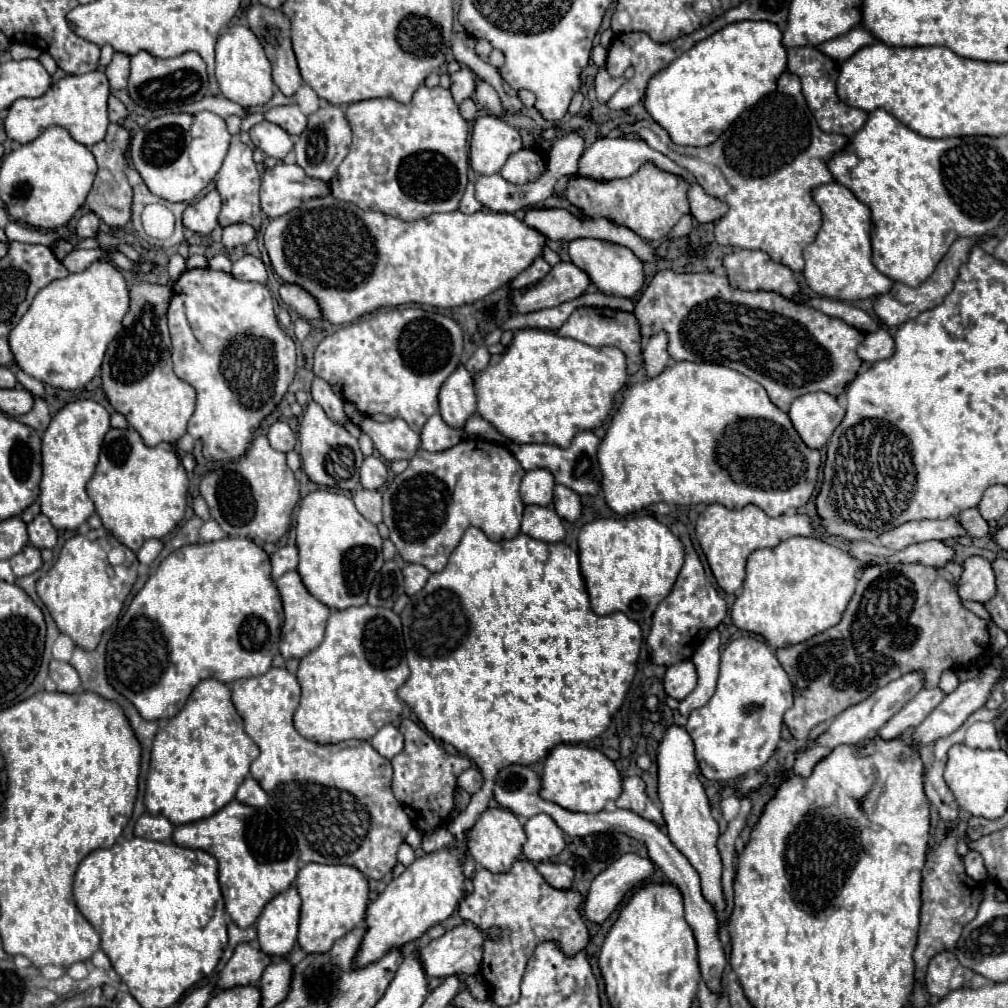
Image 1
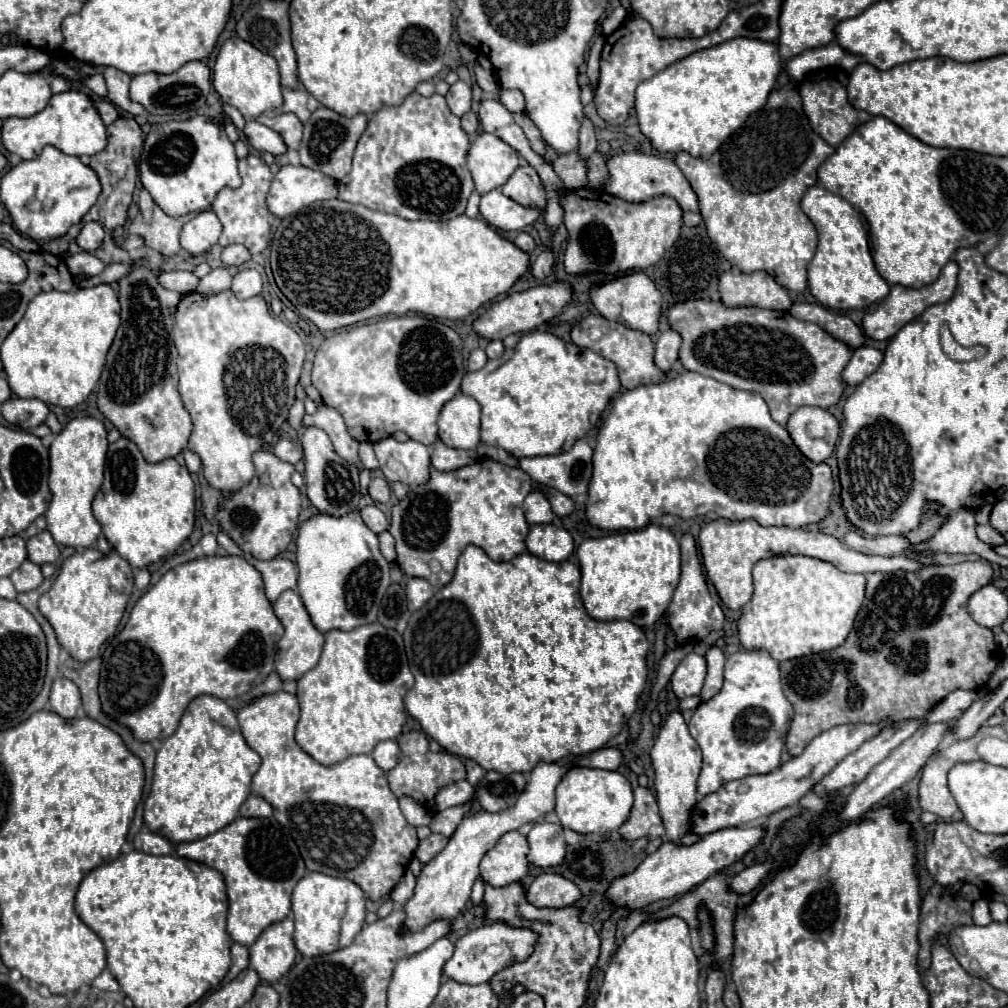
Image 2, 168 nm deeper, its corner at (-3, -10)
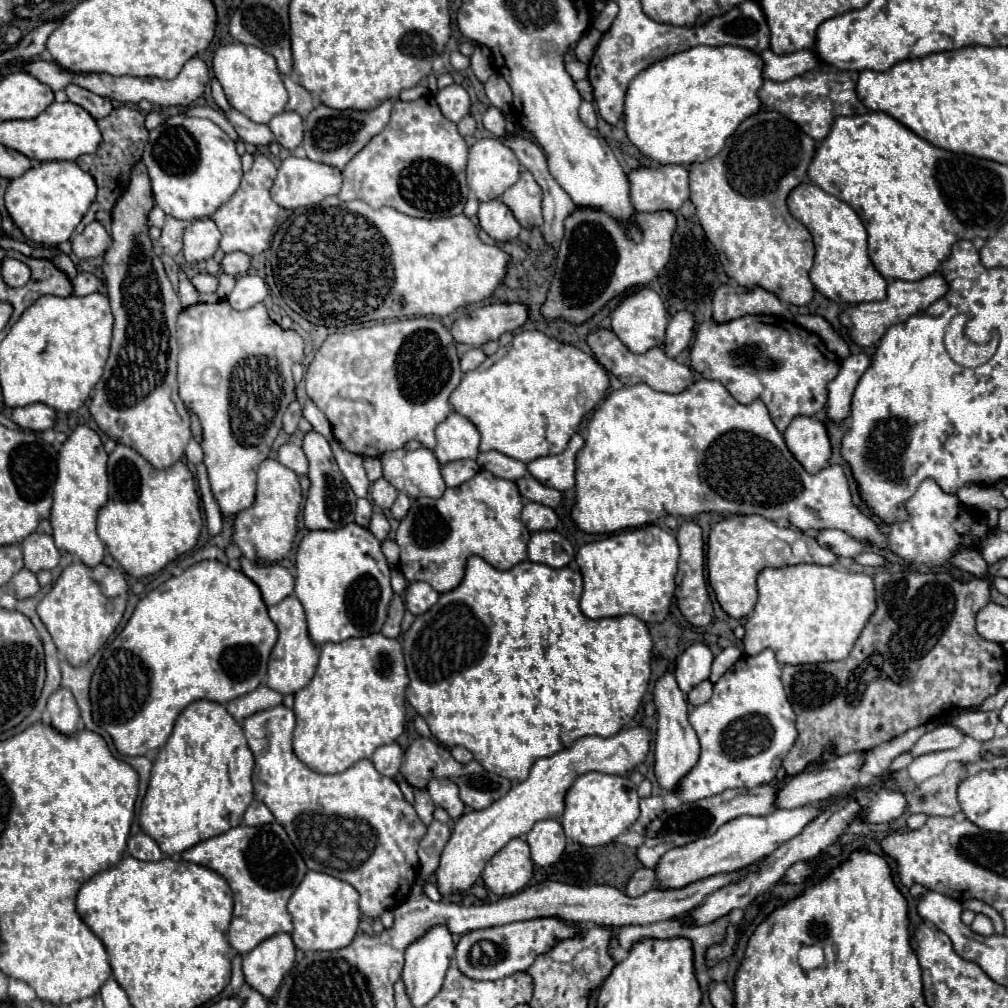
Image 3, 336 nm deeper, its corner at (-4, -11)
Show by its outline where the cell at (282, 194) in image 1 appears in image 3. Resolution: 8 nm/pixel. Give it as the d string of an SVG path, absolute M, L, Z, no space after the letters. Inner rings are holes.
M286 157L278 169L276 181L272 185L272 199L286 207L286 209L298 209L298 207L306 207L312 203L318 203L330 195L336 195L342 187L342 171L332 167L332 165L324 165L324 163L316 163L310 159L302 159L302 157Z

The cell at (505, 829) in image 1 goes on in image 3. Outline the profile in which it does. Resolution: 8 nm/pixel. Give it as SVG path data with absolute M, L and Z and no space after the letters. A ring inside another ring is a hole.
M512 839L488 861L482 879L494 895L504 897L522 891L532 879L532 871L528 843L524 839Z

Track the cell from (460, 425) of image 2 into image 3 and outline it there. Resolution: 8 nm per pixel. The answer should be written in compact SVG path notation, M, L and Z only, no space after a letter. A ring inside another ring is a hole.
M456 411L436 427L436 439L438 445L434 447L434 453L442 465L458 459L476 459L478 455L480 433L466 417L458 415Z

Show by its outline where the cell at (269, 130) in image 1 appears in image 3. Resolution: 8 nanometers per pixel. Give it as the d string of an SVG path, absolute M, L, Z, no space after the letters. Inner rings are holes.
M236 109L224 111L224 117L234 125L234 129L238 131L238 135L240 135L240 139L244 143L250 143L250 145L268 145L268 143L274 141L272 131L266 125L260 125L260 123L250 121L248 117L244 117Z

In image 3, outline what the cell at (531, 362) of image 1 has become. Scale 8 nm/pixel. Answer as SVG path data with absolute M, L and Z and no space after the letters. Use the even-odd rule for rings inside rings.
M522 331L522 333L514 335L512 347L508 347L508 351L506 351L504 357L500 357L500 359L498 359L496 363L492 363L492 365L488 365L486 358L478 369L468 371L468 373L462 377L460 385L458 385L458 387L452 391L452 395L450 395L450 405L454 407L456 413L460 413L462 417L470 419L470 421L476 425L476 429L480 431L480 435L482 435L480 451L500 451L500 453L504 453L504 455L508 455L508 457L512 457L512 459L518 459L518 461L522 461L522 463L528 463L528 461L534 461L536 457L562 453L562 451L566 449L570 437L578 431L578 425L580 425L580 421L584 419L584 415L596 407L596 403L602 399L602 395L604 395L606 389L608 389L608 375L606 375L604 367L602 367L594 357L582 353L580 349L576 349L576 347L572 347L572 345L554 341L554 339L546 337L546 335L540 333L540 331Z

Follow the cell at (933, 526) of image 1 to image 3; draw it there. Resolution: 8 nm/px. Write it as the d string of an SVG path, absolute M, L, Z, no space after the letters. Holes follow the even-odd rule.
M822 529L822 531L818 531L816 541L822 547L830 549L838 557L856 557L866 547L864 543L856 541L854 537L848 537L844 531L838 531L838 529Z

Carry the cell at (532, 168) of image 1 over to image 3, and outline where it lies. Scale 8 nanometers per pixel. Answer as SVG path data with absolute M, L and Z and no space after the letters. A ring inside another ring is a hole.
M524 171L520 175L520 179L516 181L516 185L512 185L500 197L500 201L504 205L508 205L508 209L514 213L514 217L518 219L518 223L524 229L534 229L534 227L542 225L542 209L540 209L542 189L534 181L532 173Z

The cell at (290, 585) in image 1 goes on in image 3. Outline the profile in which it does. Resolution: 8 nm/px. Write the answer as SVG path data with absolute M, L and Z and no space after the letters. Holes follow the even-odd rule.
M294 595L286 597L278 605L272 605L268 609L268 615L274 621L274 625L278 627L278 641L276 641L276 645L274 645L272 653L270 653L266 685L270 689L282 693L282 695L294 695L296 691L304 689L308 685L308 681L312 679L312 675L316 671L316 665L318 665L320 651L308 637L306 615L304 615L302 603Z

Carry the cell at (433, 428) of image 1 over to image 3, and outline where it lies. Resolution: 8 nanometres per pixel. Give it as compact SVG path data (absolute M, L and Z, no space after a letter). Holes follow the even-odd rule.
M452 461L448 465L442 465L442 477L448 487L460 487L462 483L470 481L480 471L476 461Z

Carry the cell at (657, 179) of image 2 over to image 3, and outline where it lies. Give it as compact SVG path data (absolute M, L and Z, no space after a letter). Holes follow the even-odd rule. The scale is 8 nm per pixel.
M662 165L658 169L634 169L628 175L630 179L630 197L638 211L654 213L654 211L678 211L680 205L690 197L688 189L688 169L682 165Z

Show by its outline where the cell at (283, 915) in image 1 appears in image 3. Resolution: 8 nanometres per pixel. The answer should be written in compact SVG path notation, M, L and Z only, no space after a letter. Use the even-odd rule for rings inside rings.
M288 933L262 941L254 951L244 955L246 983L264 999L272 999L284 975L294 965L294 943Z

